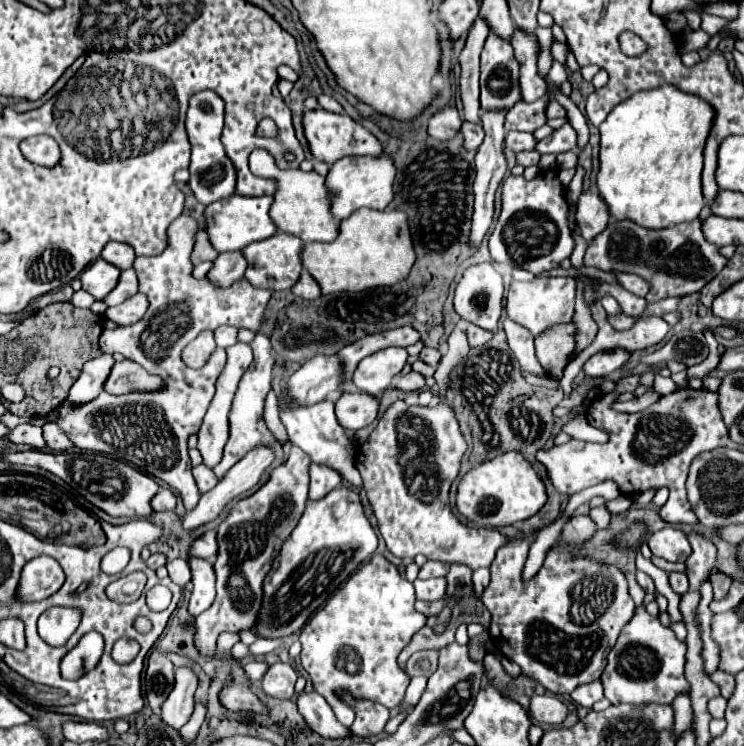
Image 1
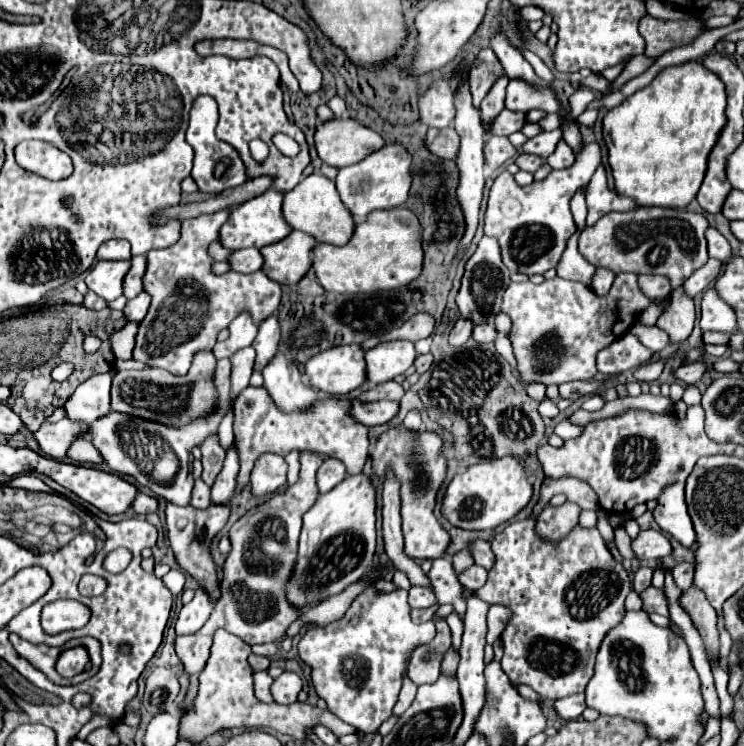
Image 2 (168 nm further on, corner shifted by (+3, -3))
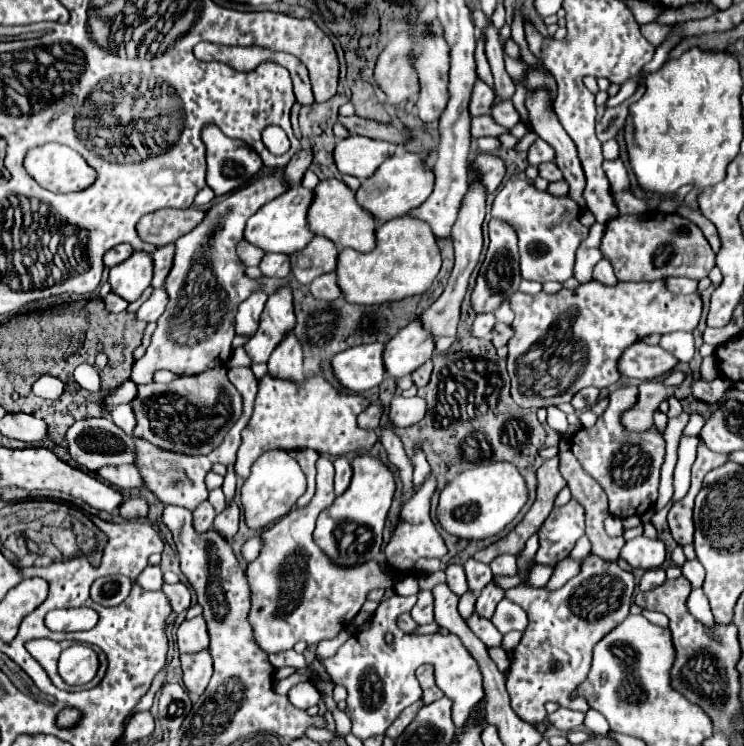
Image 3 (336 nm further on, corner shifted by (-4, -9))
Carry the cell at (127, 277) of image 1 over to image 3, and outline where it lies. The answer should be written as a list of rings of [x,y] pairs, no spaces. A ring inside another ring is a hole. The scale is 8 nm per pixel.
[[[174,243],[166,245],[166,247],[158,247],[152,257],[154,257],[154,279],[152,279],[152,287],[164,287],[164,281],[172,269],[172,259],[174,259]]]

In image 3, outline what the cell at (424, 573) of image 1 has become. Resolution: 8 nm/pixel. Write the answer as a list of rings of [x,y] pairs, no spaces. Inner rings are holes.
[[[448,565],[446,567],[446,583],[448,583],[448,587],[456,595],[462,595],[468,589],[466,575],[464,575],[464,567],[462,565]]]

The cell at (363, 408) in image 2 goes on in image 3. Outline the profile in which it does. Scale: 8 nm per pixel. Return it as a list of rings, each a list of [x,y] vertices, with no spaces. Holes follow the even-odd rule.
[[[394,397],[390,405],[390,419],[396,427],[410,427],[426,415],[426,401],[420,397]]]

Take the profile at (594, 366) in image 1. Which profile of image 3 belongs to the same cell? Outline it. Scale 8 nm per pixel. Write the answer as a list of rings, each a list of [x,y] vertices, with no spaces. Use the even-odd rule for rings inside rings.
[[[638,341],[638,345],[632,345],[622,355],[622,361],[618,361],[618,371],[626,377],[648,381],[660,375],[670,373],[676,367],[678,359],[668,353],[662,347],[650,347],[644,341]],[[636,375],[654,375],[654,377],[636,377]]]

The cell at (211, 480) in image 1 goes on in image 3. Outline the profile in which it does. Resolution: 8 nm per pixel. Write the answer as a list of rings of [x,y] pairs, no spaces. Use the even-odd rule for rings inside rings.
[[[208,501],[200,503],[200,505],[196,507],[196,511],[194,511],[194,529],[196,529],[196,533],[206,533],[206,531],[210,531],[214,517],[216,517],[214,507],[212,507]]]

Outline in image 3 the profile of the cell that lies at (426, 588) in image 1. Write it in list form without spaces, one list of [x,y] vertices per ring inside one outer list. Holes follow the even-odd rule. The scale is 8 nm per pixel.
[[[420,591],[418,593],[418,601],[412,609],[412,619],[418,623],[418,625],[428,625],[434,621],[434,613],[432,613],[432,607],[434,607],[434,597],[432,597],[432,591]]]

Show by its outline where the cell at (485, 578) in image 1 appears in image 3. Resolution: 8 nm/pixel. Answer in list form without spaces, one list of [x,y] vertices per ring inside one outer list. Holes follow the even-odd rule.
[[[468,559],[464,563],[464,571],[466,571],[466,579],[468,579],[468,587],[474,589],[476,593],[482,591],[482,585],[486,585],[486,581],[490,581],[492,571],[486,563],[480,563],[476,559]]]

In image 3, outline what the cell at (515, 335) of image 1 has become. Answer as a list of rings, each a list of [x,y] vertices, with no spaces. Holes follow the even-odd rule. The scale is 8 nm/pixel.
[[[506,299],[494,313],[496,313],[498,321],[502,321],[502,323],[512,323],[514,321],[514,311],[510,309],[510,299]]]

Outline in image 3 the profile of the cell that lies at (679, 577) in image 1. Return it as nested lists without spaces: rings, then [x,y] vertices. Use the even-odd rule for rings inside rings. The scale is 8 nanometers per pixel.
[[[698,559],[686,561],[682,565],[682,575],[692,583],[692,587],[702,587],[702,583],[704,583],[704,567],[700,565]]]

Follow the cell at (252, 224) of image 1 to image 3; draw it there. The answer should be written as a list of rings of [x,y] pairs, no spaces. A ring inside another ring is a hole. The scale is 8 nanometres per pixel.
[[[294,185],[282,197],[272,199],[254,217],[250,217],[250,221],[246,225],[244,237],[252,245],[258,245],[260,249],[264,249],[266,253],[286,253],[286,255],[292,255],[292,253],[298,251],[298,247],[304,249],[312,241],[312,237],[314,237],[314,233],[308,227],[308,219],[306,219],[312,201],[314,201],[314,189],[306,189],[302,185]]]

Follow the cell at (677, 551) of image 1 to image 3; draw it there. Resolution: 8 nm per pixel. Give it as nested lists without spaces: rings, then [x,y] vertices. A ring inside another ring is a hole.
[[[634,537],[624,543],[620,557],[628,561],[634,569],[654,569],[660,567],[666,559],[666,547],[660,539],[648,539],[648,537]]]

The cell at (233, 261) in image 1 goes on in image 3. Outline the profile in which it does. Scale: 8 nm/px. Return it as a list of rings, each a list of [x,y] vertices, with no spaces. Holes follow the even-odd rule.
[[[266,253],[266,257],[260,263],[260,269],[266,277],[290,277],[290,255],[282,253]]]

